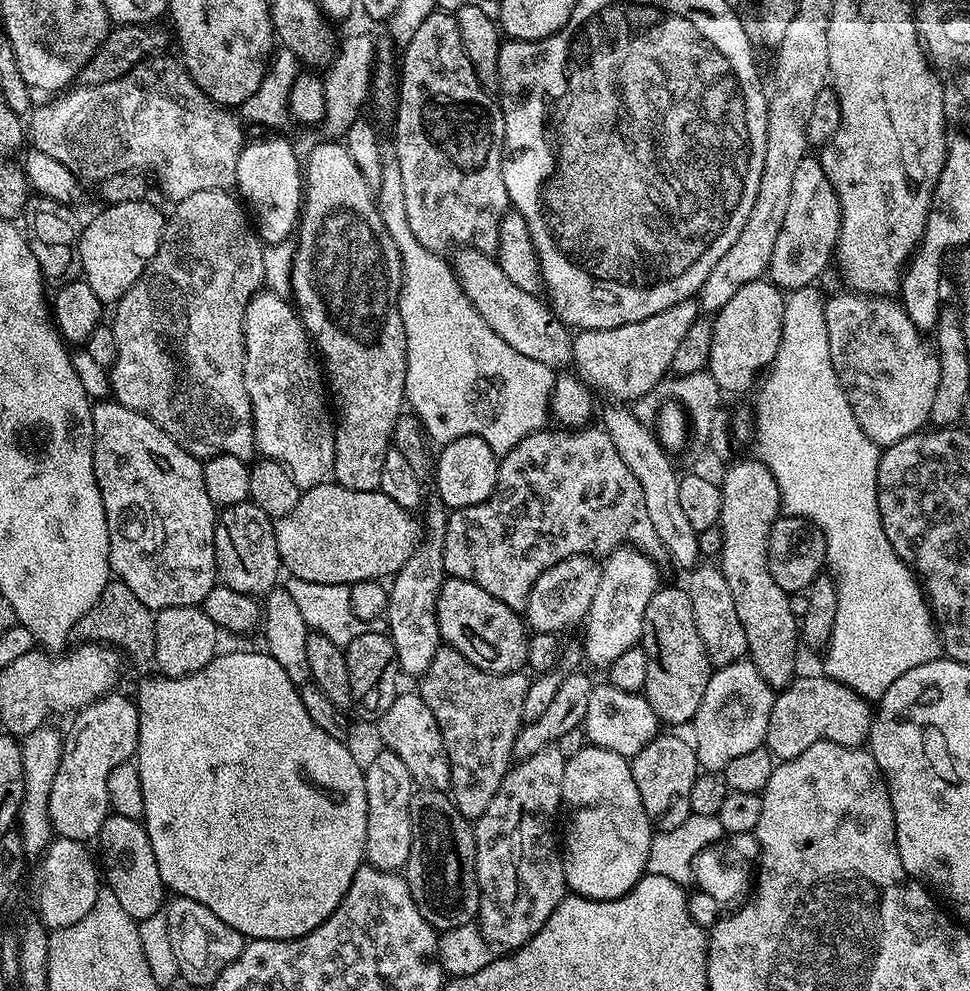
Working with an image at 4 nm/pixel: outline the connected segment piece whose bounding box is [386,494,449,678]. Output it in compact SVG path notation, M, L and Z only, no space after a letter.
M432 494L427 497L423 512L422 528L426 535L414 550L414 554L410 554L410 558L406 560L406 566L402 566L402 570L398 570L396 575L391 577L386 609L386 632L392 637L396 663L400 665L401 673L405 677L408 675L413 678L424 675L430 662L434 662L434 654L442 647L436 617L436 599L446 579L444 539L449 509L440 501L439 495Z

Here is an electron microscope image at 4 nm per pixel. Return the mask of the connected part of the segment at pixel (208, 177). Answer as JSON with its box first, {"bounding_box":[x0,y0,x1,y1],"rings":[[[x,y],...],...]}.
{"bounding_box":[26,55,246,202],"rings":[[[153,55],[114,82],[76,86],[57,95],[53,104],[37,103],[26,124],[31,147],[62,162],[84,182],[99,182],[110,178],[110,174],[123,172],[147,174],[172,202],[190,198],[198,190],[231,189],[236,183],[240,152],[246,145],[241,117],[215,104],[175,55],[160,55]]]}

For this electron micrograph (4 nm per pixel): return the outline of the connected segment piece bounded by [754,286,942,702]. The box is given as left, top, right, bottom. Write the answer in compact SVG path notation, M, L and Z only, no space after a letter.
M809 286L807 288L794 288L791 289L784 297L784 313L782 314L782 338L780 339L780 345L778 346L778 354L772 359L770 367L767 369L766 375L763 377L762 383L759 385L760 393L756 396L756 424L754 420L754 440L756 436L756 452L755 455L761 462L768 467L770 474L774 474L774 482L778 482L778 490L780 491L780 503L783 511L790 516L801 516L816 524L818 530L822 530L822 534L826 538L826 568L830 573L833 580L836 581L836 589L838 590L838 614L834 614L834 630L830 634L828 643L823 649L822 655L824 655L824 668L822 668L823 675L829 676L832 680L842 682L846 686L850 686L858 693L863 696L865 700L869 702L879 701L880 697L886 694L886 690L890 686L894 686L894 682L898 682L898 678L902 678L902 674L906 674L906 670L910 670L914 666L922 666L926 662L937 659L941 655L942 649L940 646L940 633L936 631L936 622L932 618L932 609L928 603L928 598L924 594L923 588L920 587L920 581L917 580L915 572L909 568L907 562L902 558L898 558L898 554L894 550L894 546L890 544L890 538L886 538L886 530L882 526L882 518L878 514L878 494L876 493L876 471L878 470L878 462L880 461L880 453L882 451L881 445L874 443L870 438L866 438L866 434L862 430L862 426L858 426L858 422L854 418L854 410L850 410L850 402L846 398L846 394L842 390L842 386L838 382L838 374L834 370L834 362L830 358L830 338L826 338L826 306L824 305L826 296L819 287Z

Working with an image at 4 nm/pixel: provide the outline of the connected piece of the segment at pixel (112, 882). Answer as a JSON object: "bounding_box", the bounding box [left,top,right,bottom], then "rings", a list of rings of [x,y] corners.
{"bounding_box":[98,813,166,922],"rings":[[[109,813],[108,817],[102,824],[102,830],[98,837],[98,845],[102,850],[100,858],[104,871],[104,880],[106,886],[114,893],[118,904],[126,914],[134,918],[137,922],[152,917],[154,913],[161,911],[166,900],[166,889],[161,880],[158,869],[158,862],[155,861],[153,846],[150,844],[149,834],[145,830],[143,823],[137,819],[126,816]]]}

